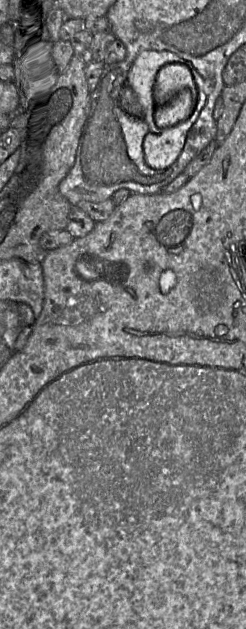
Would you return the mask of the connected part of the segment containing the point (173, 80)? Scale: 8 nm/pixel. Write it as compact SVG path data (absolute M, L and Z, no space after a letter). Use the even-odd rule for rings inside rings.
M174 63L163 67L157 75L156 87L161 93L178 93L171 103L158 108L158 118L167 113L169 105L174 105L175 108L179 108L180 105L187 106L187 110L177 113L176 117L170 120L190 117L197 101L197 88L192 72L186 65Z

